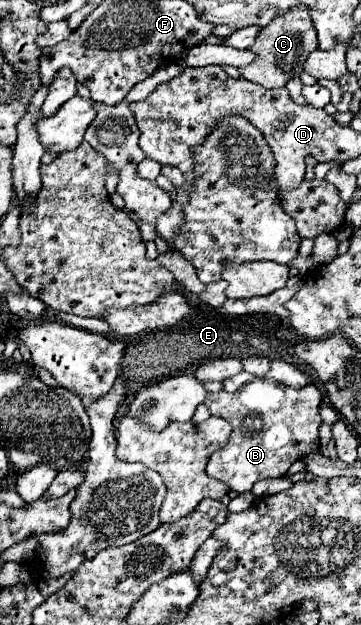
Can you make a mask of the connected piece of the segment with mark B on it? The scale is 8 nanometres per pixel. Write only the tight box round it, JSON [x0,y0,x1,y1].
[204,379,322,493]

